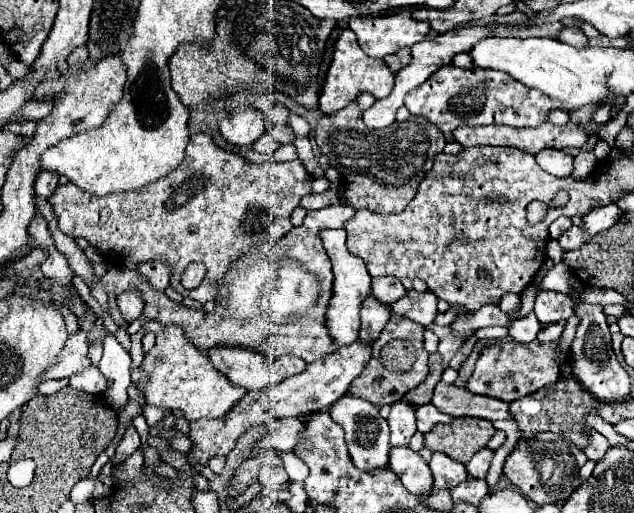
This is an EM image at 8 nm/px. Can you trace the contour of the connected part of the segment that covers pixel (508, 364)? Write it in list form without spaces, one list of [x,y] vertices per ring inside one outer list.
[[[537,341],[529,345],[517,345],[513,343],[511,349],[495,349],[495,347],[485,347],[481,357],[477,359],[475,373],[467,381],[467,389],[477,395],[487,395],[493,399],[501,401],[515,401],[525,395],[531,395],[539,391],[543,385],[555,383],[561,375],[561,367],[557,365],[557,341],[551,345],[539,345]]]

